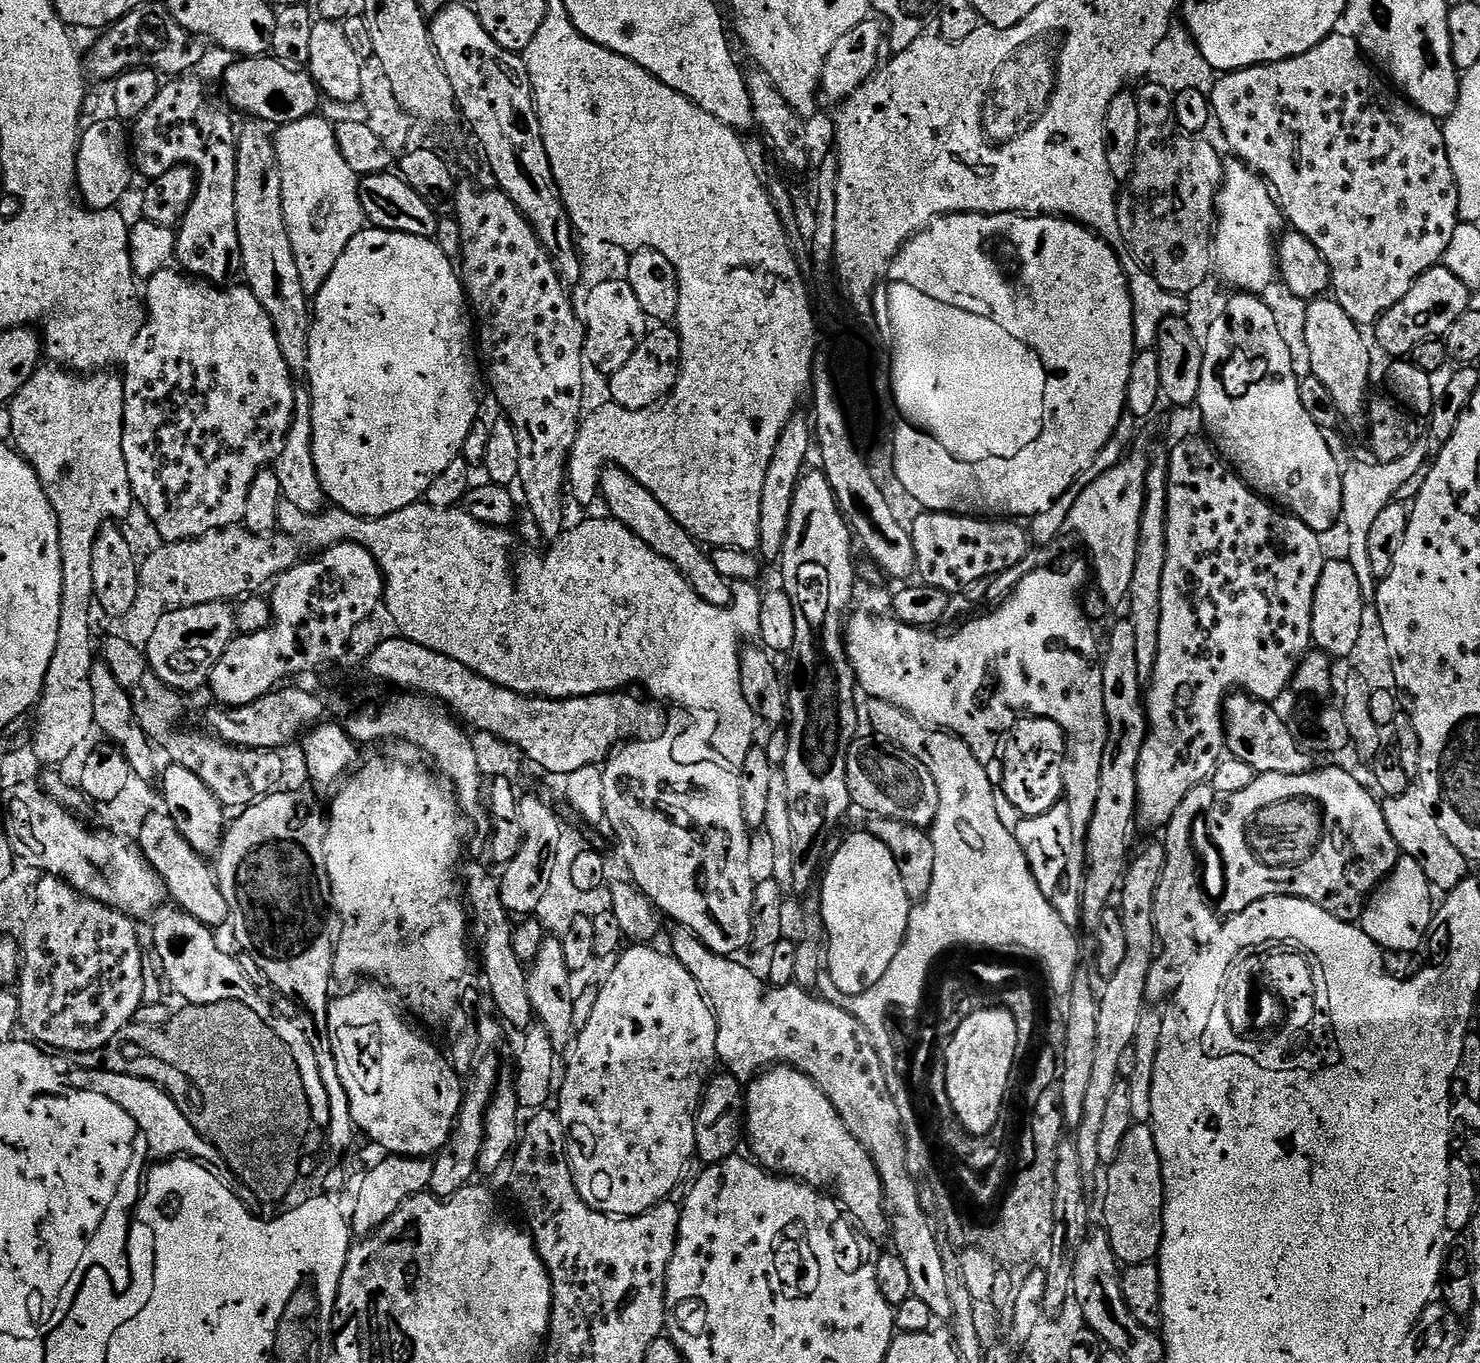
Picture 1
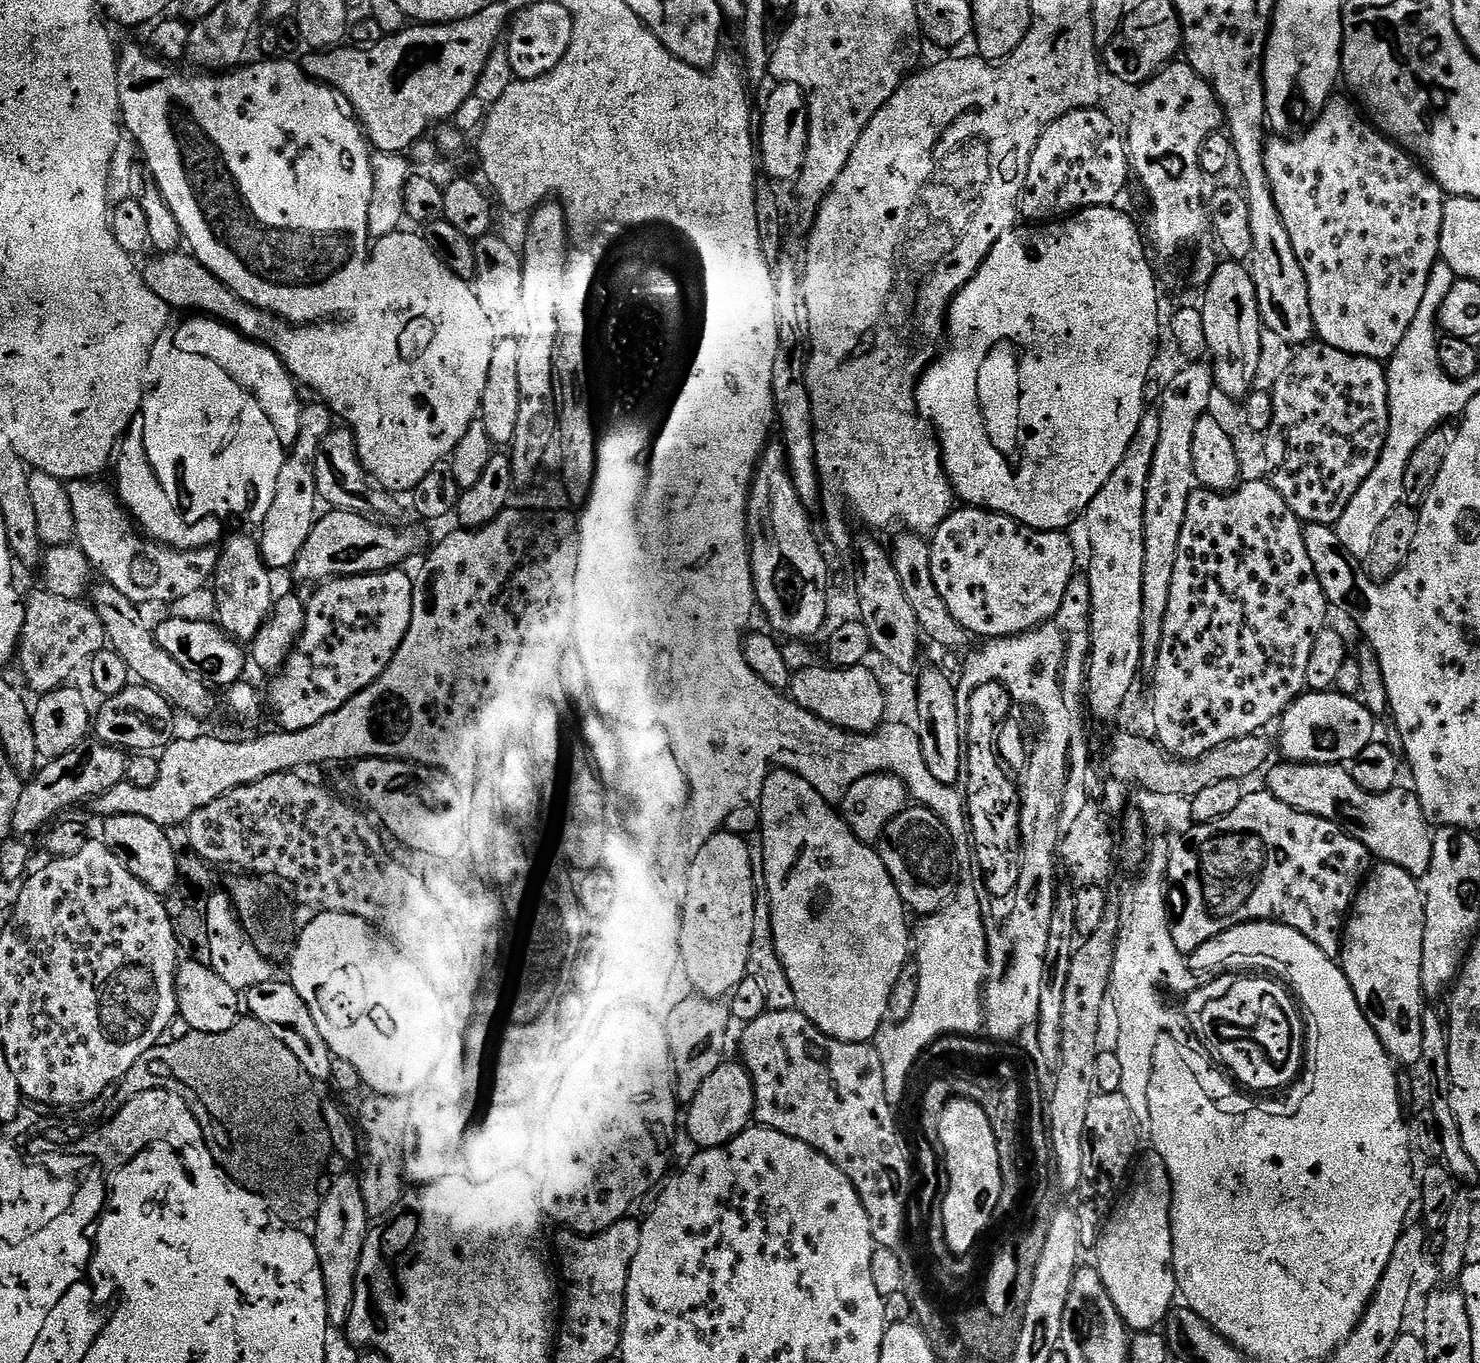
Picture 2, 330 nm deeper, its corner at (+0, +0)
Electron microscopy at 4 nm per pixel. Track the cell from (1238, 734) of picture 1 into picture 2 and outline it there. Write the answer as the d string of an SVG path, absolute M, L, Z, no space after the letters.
M1301 764L1291 770L1292 784L1284 780L1278 789L1282 802L1298 809L1299 812L1309 812L1327 820L1343 822L1348 826L1357 824L1360 829L1355 829L1356 839L1368 847L1369 853L1377 861L1402 866L1417 878L1427 877L1432 861L1434 832L1424 825L1426 813L1423 803L1416 802L1412 808L1408 800L1388 800L1392 798L1367 792L1358 786L1351 771L1343 764Z

